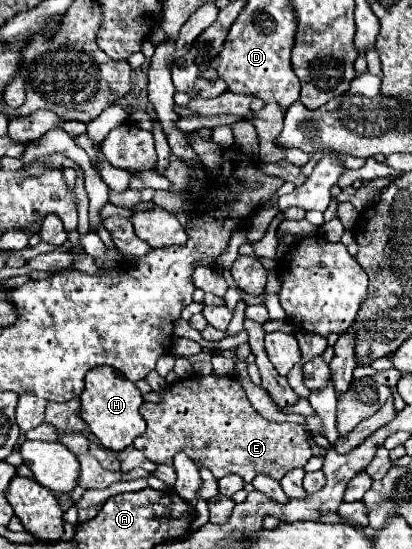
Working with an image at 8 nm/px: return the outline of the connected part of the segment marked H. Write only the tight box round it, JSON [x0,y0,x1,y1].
[81,367,147,451]

